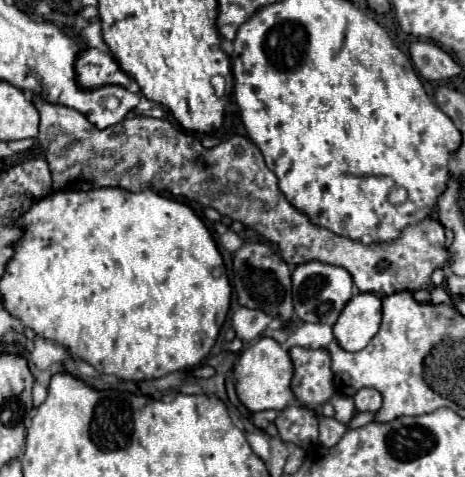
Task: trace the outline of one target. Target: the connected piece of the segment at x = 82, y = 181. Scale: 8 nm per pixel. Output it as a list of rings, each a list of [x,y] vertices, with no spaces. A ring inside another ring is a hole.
[[[33,96],[33,102],[41,114],[41,126],[39,126],[39,142],[45,150],[51,174],[53,174],[53,190],[93,190],[93,188],[121,188],[129,192],[141,192],[145,188],[155,188],[157,192],[167,192],[171,196],[183,196],[187,200],[197,200],[203,206],[215,208],[219,214],[229,216],[231,220],[239,220],[245,226],[257,230],[265,240],[271,244],[279,244],[279,256],[287,264],[299,266],[311,260],[319,260],[325,264],[341,266],[351,276],[355,286],[361,292],[373,292],[373,294],[393,294],[401,290],[421,290],[427,286],[427,280],[431,278],[431,272],[435,268],[447,268],[449,252],[445,250],[445,230],[443,226],[433,220],[425,218],[419,224],[407,226],[399,238],[391,242],[379,242],[379,244],[361,244],[347,236],[333,234],[327,228],[321,228],[317,224],[311,224],[309,216],[297,210],[293,204],[287,202],[281,190],[277,190],[277,176],[265,166],[263,154],[259,148],[249,142],[243,136],[229,138],[213,148],[203,148],[199,138],[193,132],[185,132],[177,128],[167,118],[155,120],[145,116],[127,118],[115,126],[109,126],[105,130],[95,128],[83,114],[77,110],[55,106],[43,102],[39,96]],[[131,140],[131,154],[123,152],[125,144]]]

